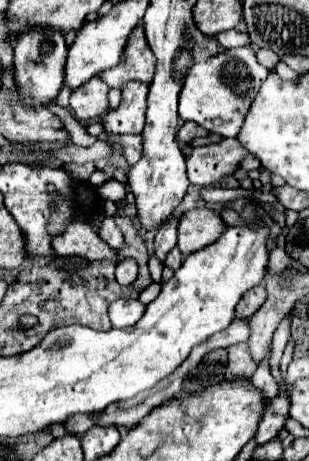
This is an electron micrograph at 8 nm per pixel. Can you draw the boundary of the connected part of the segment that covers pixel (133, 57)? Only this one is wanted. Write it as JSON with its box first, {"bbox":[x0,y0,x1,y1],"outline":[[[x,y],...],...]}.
{"bbox":[100,24,156,88],"outline":[[[142,24],[130,34],[130,42],[126,44],[122,62],[110,70],[100,72],[100,78],[110,88],[122,88],[130,80],[138,80],[144,84],[150,84],[150,78],[154,78],[156,62],[154,54],[150,54],[150,46],[146,46],[146,36],[142,34]]]}

